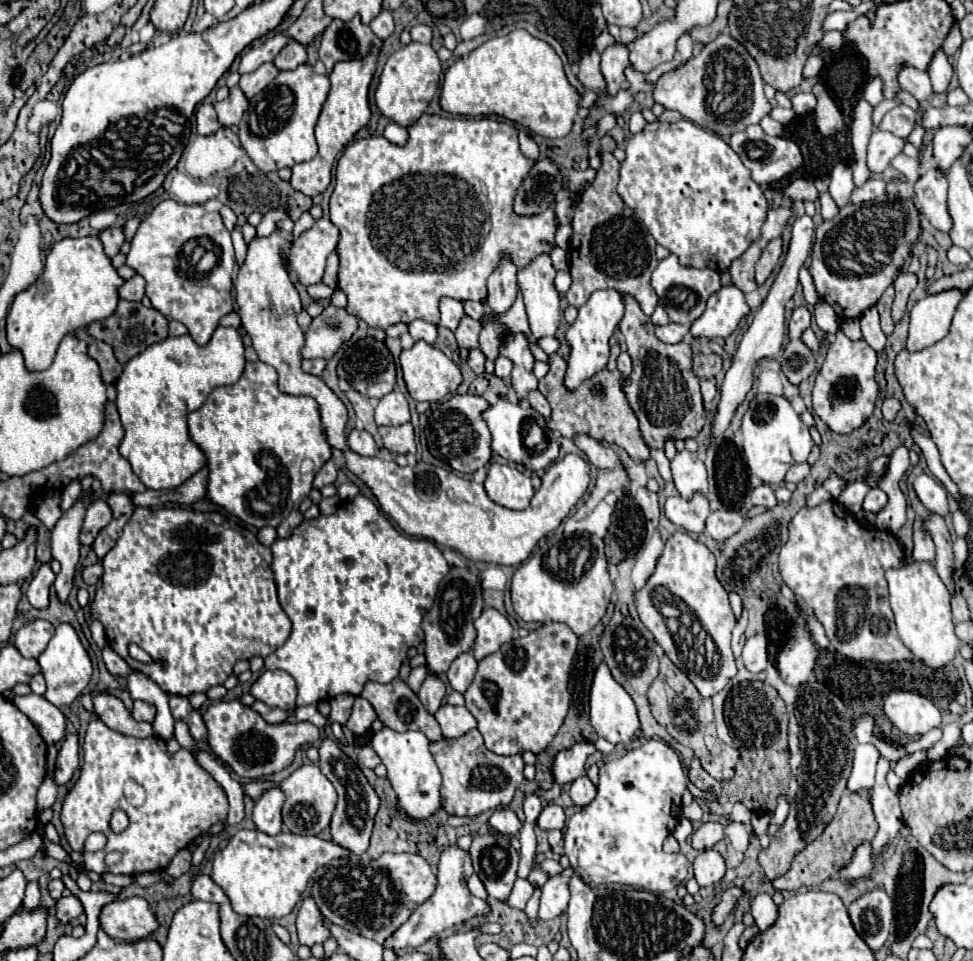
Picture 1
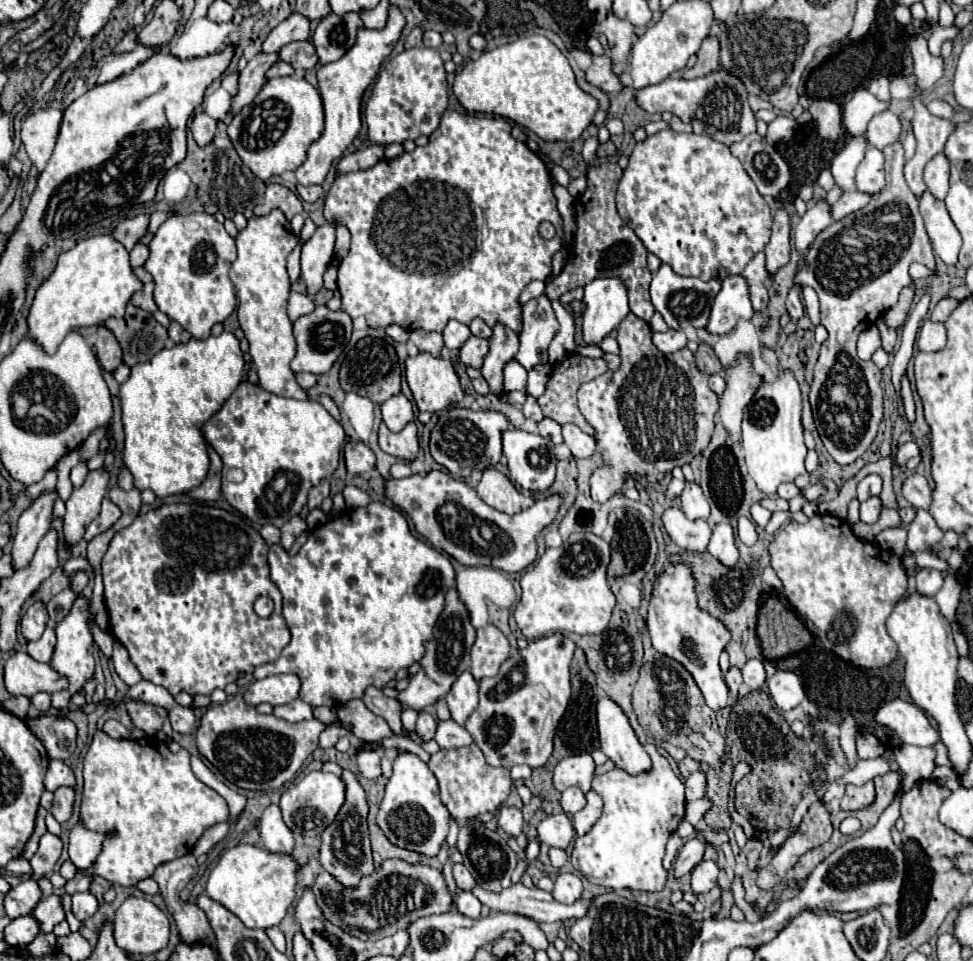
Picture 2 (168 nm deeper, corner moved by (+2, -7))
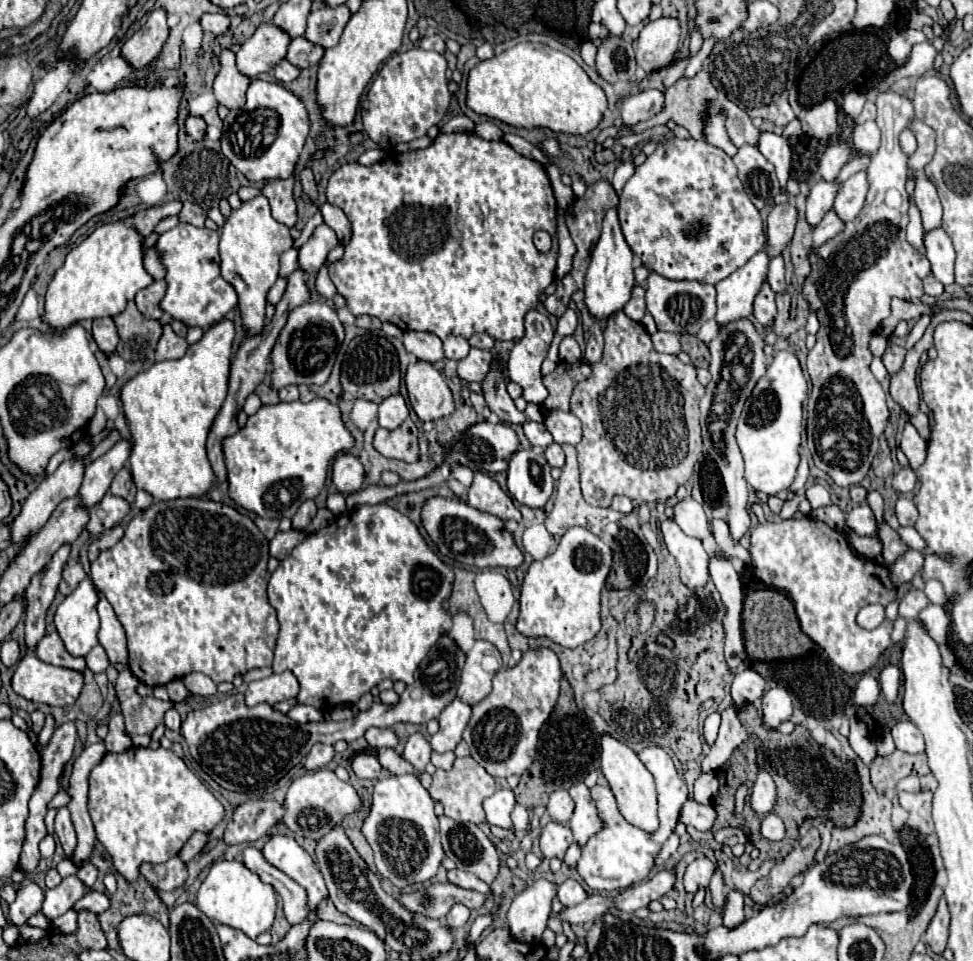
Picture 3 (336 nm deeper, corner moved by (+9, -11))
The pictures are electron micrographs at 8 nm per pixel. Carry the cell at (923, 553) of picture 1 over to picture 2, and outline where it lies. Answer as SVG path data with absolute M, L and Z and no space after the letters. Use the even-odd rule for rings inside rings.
M919 569L917 573L917 591L923 595L935 595L939 591L939 587L943 585L943 575L937 569Z

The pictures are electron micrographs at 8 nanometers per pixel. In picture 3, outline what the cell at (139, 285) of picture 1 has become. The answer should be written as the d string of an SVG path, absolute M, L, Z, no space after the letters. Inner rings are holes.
M160 279L160 281L154 281L150 287L142 289L138 295L136 295L136 305L138 305L138 311L148 317L148 319L162 319L164 311L160 309L160 301L162 297L166 295L166 281Z

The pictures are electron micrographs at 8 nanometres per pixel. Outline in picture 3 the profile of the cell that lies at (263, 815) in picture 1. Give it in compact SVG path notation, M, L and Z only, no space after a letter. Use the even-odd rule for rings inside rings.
M272 835L262 853L270 865L280 869L306 889L310 911L316 911L318 903L328 897L328 889L320 869L314 867L314 859L292 837Z

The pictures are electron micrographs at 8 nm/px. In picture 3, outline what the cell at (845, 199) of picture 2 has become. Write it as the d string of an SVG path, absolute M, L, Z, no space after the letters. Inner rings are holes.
M830 211L812 231L812 243L810 243L812 253L816 253L818 247L822 247L832 237L836 237L842 229L844 229L844 223L840 223L840 219L836 219L836 213Z

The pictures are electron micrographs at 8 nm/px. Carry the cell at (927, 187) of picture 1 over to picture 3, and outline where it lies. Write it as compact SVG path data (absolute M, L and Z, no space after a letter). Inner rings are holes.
M936 229L924 235L924 247L934 277L942 285L954 283L954 251L952 251L952 241L944 233L944 229Z

